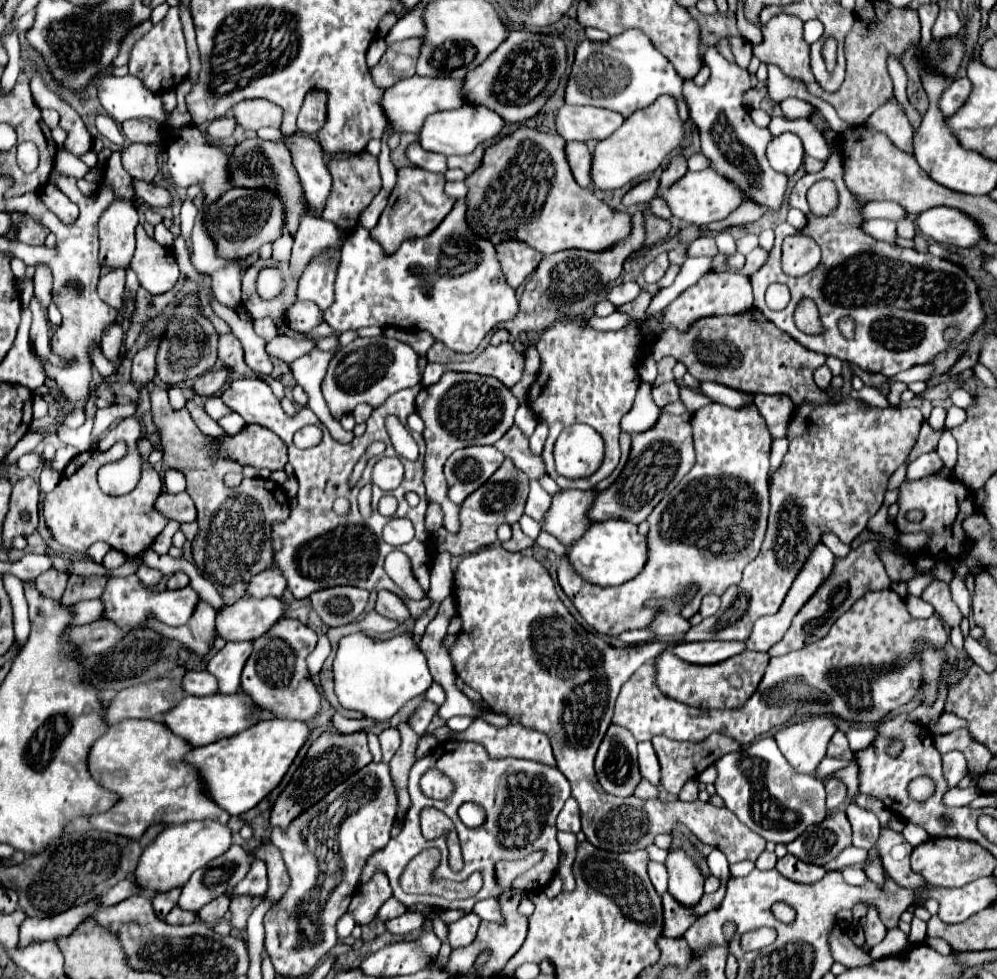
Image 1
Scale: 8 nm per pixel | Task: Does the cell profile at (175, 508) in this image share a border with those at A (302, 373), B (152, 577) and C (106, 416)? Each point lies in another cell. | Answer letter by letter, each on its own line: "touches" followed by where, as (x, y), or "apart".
A: apart
B: apart
C: apart

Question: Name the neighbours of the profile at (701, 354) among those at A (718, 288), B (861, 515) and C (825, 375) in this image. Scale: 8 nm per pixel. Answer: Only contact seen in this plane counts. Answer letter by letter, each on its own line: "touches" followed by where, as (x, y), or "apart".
A: touches (706, 317)
B: touches (814, 404)
C: touches (815, 380)

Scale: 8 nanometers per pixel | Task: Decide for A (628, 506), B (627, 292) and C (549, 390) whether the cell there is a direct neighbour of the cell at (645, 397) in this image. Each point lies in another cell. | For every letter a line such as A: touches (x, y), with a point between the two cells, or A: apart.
A: touches (649, 427)
B: apart
C: touches (631, 407)

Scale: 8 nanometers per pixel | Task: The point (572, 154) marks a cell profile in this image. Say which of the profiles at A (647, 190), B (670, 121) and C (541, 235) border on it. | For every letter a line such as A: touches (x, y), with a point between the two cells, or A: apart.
A: apart
B: touches (589, 170)
C: touches (571, 170)

